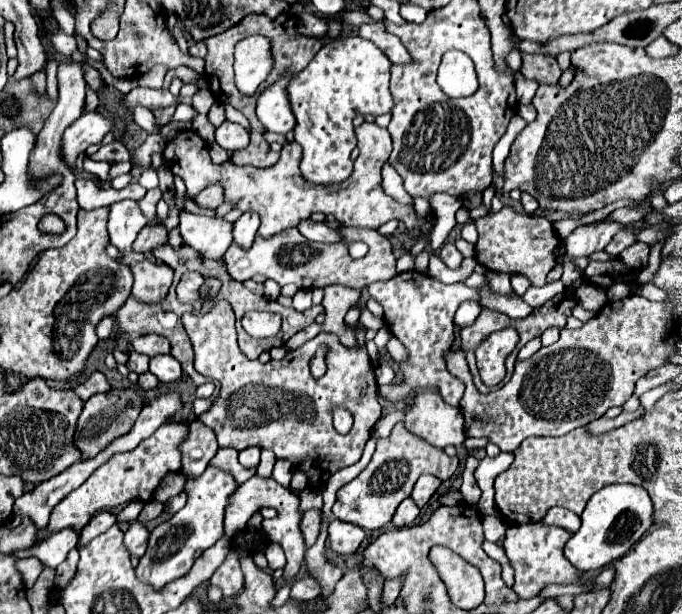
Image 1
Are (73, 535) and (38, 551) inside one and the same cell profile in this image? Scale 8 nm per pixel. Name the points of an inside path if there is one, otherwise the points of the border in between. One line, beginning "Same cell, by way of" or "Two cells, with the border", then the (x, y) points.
Same cell, by way of (54, 545)

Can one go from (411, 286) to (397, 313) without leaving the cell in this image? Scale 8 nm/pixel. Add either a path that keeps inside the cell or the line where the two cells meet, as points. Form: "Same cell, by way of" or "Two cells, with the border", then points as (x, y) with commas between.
Same cell, by way of (401, 311)

